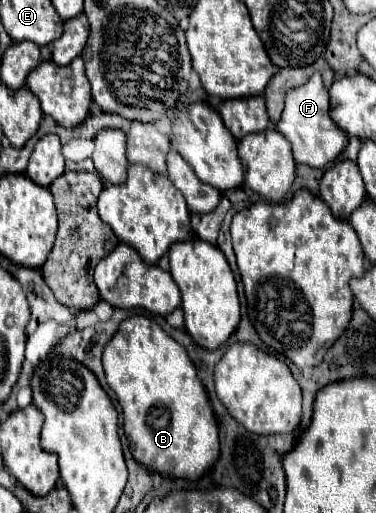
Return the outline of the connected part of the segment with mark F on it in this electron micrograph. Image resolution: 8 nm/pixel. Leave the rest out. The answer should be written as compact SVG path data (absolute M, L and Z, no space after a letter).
M313 74L307 84L291 90L285 98L285 110L277 122L277 130L293 144L293 158L297 164L311 168L325 168L347 146L347 132L339 130L329 116L329 92L321 84L321 76Z

